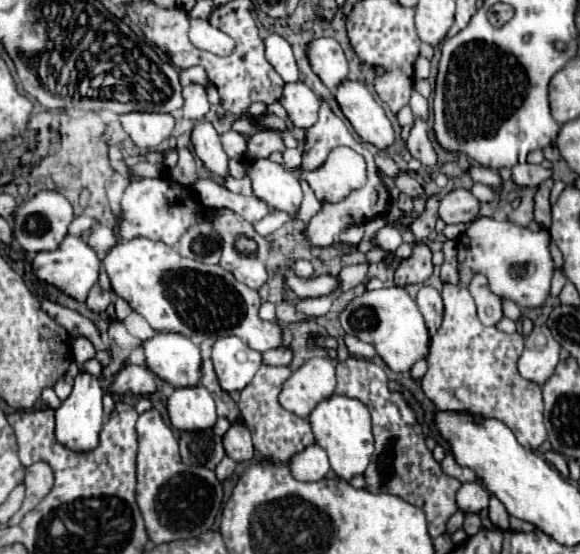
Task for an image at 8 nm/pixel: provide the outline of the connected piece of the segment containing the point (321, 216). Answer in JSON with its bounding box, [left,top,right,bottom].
[304,152,390,248]

